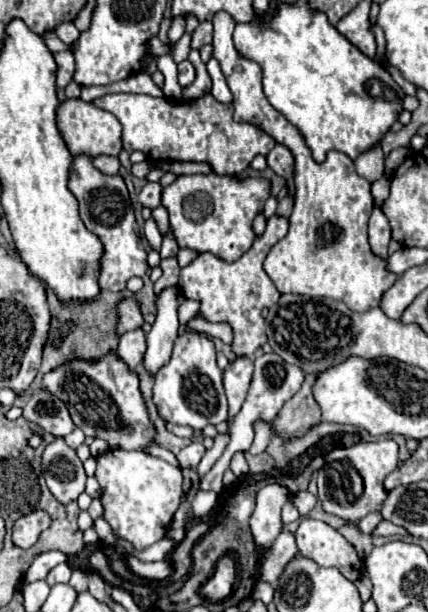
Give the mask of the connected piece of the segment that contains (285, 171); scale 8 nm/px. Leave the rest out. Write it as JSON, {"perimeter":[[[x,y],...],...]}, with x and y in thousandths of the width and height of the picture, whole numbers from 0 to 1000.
{"perimeter":[[[643,235],[643,242],[624,252],[624,268],[643,278],[643,284],[661,288],[671,301],[685,297],[685,252],[661,235]]]}

